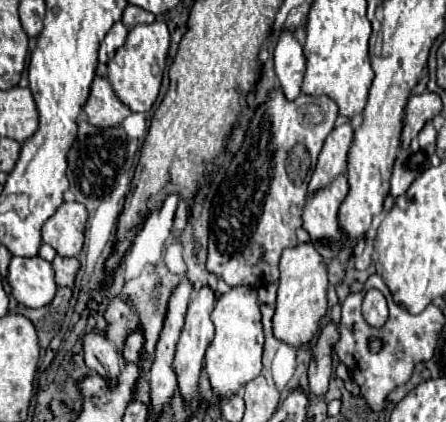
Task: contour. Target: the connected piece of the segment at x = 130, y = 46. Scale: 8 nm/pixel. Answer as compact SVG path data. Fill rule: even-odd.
M155 21L149 25L135 25L123 47L115 53L111 63L107 63L109 69L109 83L115 91L115 95L131 109L131 111L149 111L151 105L157 99L163 71L165 71L165 61L167 61L167 51L169 51L169 31L163 21Z

